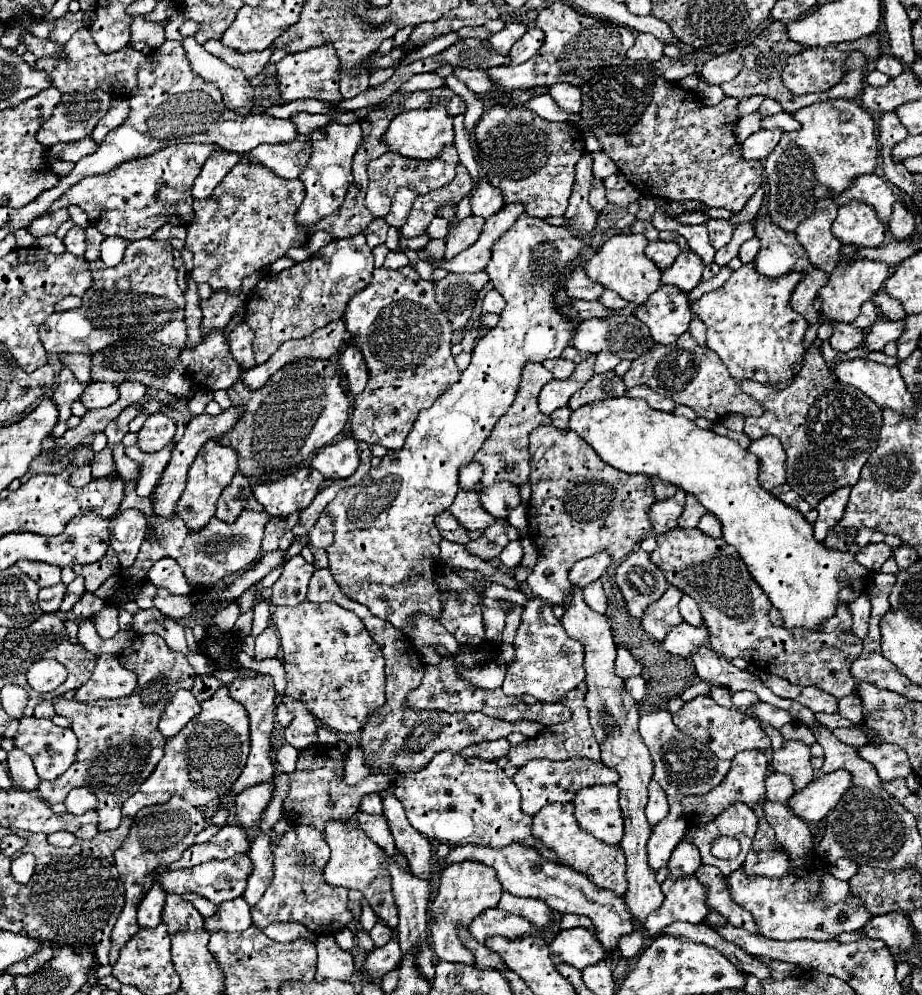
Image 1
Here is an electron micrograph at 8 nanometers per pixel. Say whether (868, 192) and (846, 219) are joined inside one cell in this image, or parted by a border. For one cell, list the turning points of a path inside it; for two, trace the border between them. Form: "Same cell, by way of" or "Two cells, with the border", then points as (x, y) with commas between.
Two cells, with the border (840, 207), (852, 201), (870, 205), (870, 207), (874, 208), (877, 218), (882, 222), (882, 227), (885, 227), (885, 232), (888, 235)

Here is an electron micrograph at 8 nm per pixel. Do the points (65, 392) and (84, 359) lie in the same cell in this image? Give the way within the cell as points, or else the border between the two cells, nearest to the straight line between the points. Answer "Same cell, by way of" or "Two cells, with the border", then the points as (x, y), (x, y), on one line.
Two cells, with the border (63, 366), (70, 368), (75, 378), (82, 385), (85, 385)

